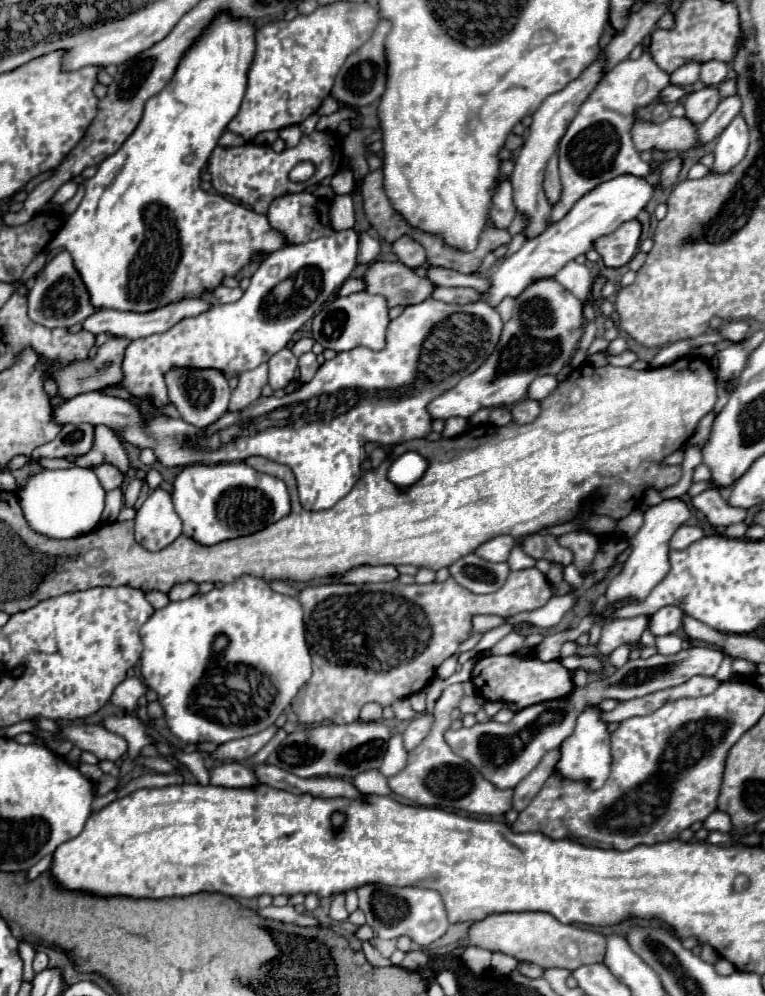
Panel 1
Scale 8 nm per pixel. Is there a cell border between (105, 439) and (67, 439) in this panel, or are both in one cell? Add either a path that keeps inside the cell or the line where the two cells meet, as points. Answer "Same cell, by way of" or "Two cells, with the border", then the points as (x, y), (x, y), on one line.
Two cells, with the border (78, 457), (82, 457), (83, 455), (85, 455), (86, 450), (91, 450), (94, 447), (95, 427)

